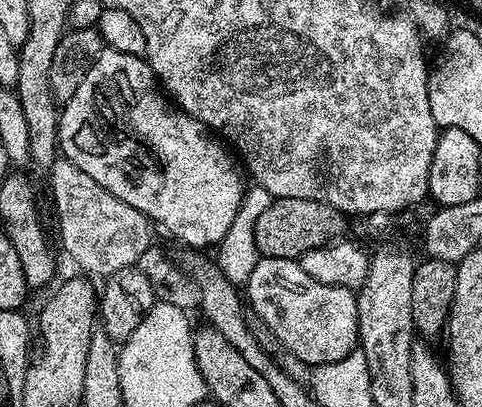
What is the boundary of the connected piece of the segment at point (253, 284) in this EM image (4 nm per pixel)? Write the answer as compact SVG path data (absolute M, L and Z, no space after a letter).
M262 258L255 264L247 285L248 305L279 336L287 352L295 352L308 366L335 364L358 349L357 295L342 286L319 284L292 258Z

